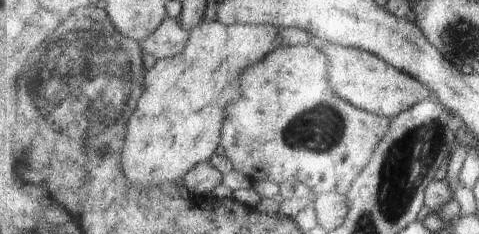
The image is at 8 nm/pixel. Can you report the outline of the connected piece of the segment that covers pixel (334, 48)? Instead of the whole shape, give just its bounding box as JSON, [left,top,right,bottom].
[322,42,432,119]

